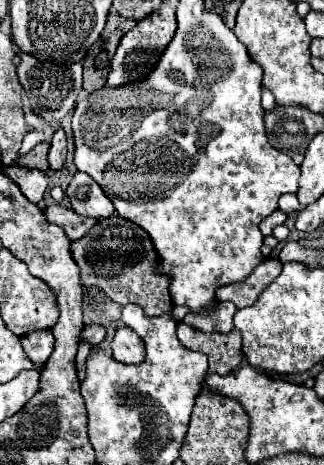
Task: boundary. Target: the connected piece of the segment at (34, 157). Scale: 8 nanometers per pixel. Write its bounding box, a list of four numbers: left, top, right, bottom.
[16,142,50,172]

